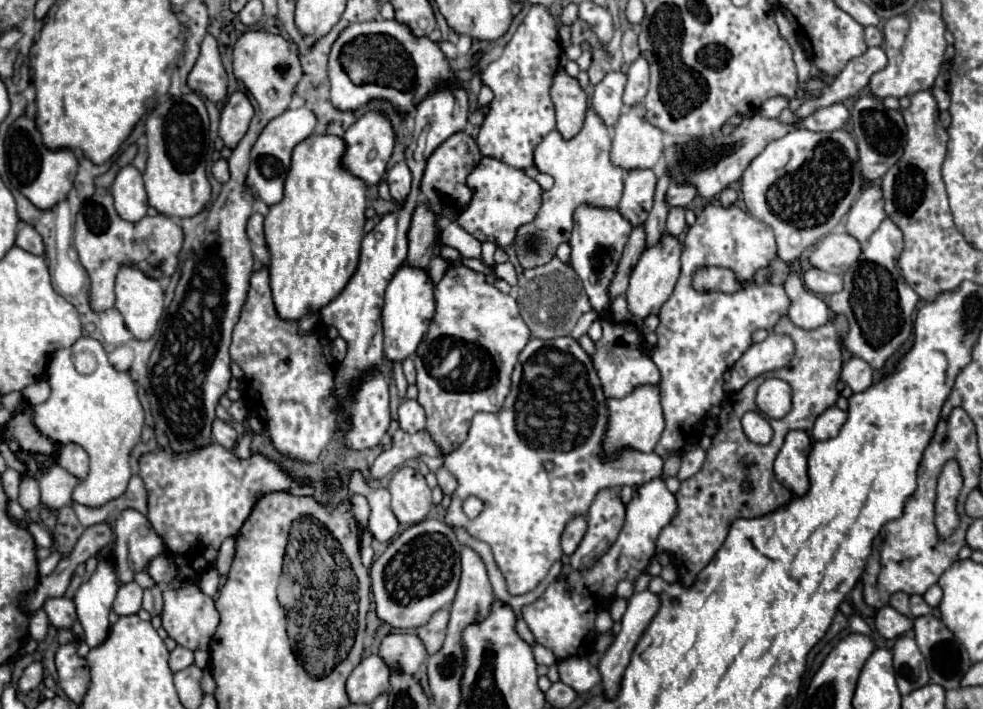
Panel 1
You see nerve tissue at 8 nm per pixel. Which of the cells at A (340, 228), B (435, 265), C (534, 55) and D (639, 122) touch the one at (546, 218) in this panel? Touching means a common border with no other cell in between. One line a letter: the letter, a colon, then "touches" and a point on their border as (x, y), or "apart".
A: apart
B: apart
C: touches (539, 143)
D: touches (615, 163)

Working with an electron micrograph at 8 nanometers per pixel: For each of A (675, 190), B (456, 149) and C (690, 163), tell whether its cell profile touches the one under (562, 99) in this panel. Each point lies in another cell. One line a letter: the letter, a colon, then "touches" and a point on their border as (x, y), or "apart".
A: apart
B: apart
C: apart

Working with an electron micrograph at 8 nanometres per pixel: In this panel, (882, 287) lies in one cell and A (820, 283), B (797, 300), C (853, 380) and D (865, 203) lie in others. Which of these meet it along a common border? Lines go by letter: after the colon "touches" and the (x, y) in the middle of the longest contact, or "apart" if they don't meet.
A: touches (841, 289)
B: touches (829, 307)
C: touches (864, 361)
D: touches (875, 229)

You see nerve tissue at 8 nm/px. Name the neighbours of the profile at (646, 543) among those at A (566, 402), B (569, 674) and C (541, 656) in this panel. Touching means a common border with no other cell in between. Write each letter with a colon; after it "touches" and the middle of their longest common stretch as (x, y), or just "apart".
A: touches (648, 481)
B: touches (572, 656)
C: touches (548, 649)

